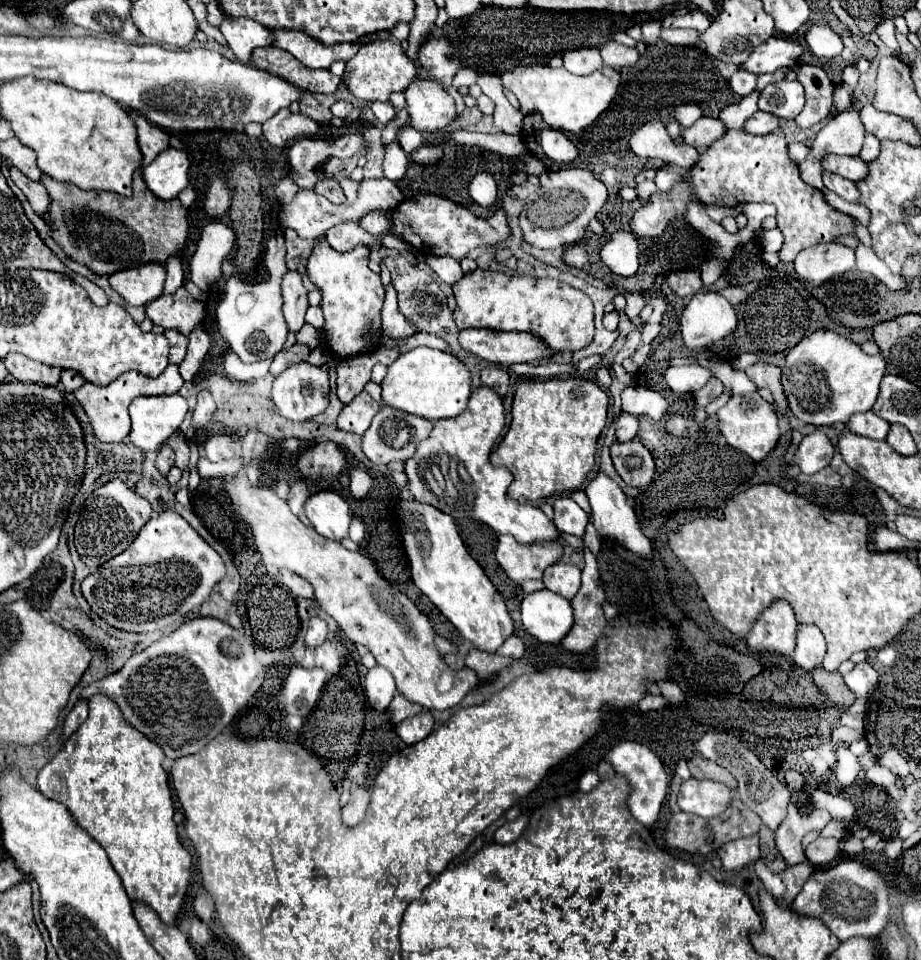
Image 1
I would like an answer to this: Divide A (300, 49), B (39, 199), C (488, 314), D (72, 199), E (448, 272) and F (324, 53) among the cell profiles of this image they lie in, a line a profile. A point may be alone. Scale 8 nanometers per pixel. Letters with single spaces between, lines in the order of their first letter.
A F
B
C
D
E

